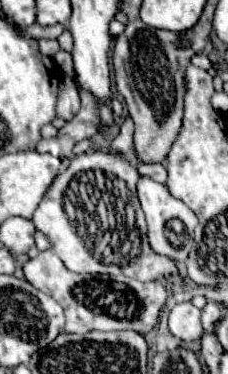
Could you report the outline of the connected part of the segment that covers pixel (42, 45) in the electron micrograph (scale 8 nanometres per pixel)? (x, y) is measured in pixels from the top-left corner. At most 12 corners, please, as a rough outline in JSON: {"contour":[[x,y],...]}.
{"contour":[[39,40],[42,55],[53,57],[60,46],[57,40]]}

